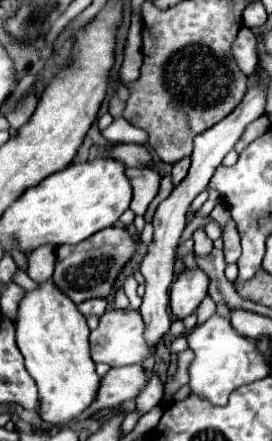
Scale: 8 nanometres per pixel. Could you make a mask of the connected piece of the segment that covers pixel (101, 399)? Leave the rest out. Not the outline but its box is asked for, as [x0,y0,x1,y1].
[75,364,149,420]

